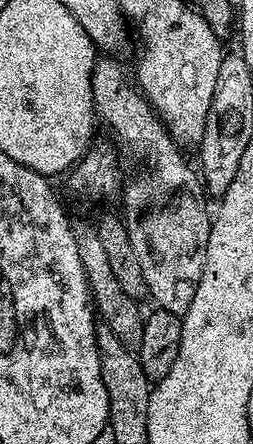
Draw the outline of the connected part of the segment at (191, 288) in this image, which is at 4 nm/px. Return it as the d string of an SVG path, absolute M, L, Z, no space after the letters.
M179 200L179 204L167 204L151 216L135 216L131 220L129 242L141 261L145 274L147 295L158 307L182 316L189 310L197 294L197 282L205 270L205 254L209 246L209 234L213 223L210 211L206 212L202 203L191 204L191 200Z

